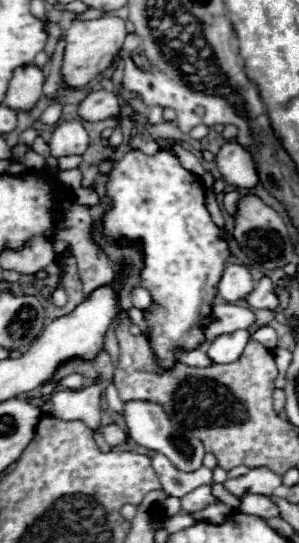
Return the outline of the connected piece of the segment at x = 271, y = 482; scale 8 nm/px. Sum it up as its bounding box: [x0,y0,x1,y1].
[226,467,282,495]

